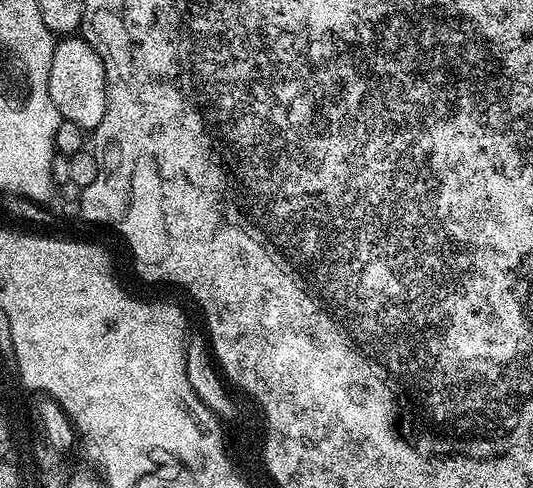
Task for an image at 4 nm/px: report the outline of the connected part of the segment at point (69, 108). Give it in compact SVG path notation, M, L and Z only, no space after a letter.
M63 37L53 49L53 65L49 65L49 97L60 120L73 121L85 133L94 132L105 117L107 82L103 62L81 37Z

